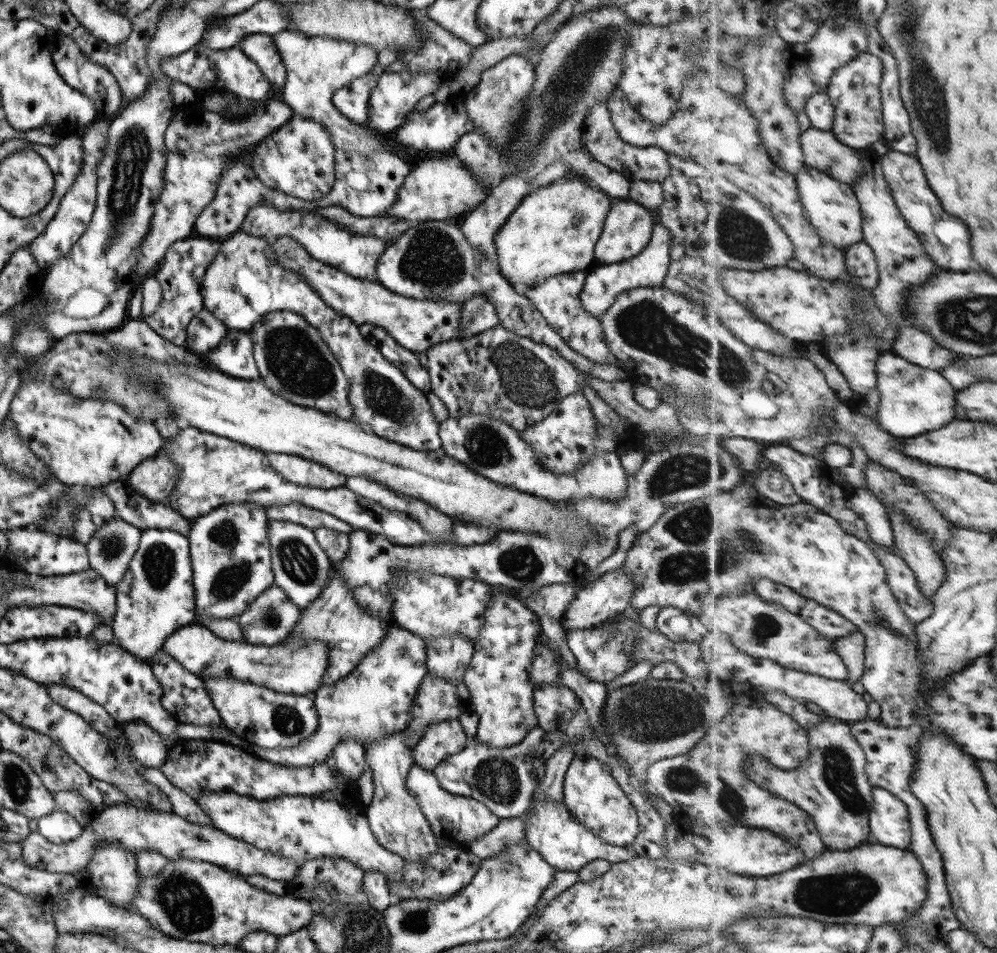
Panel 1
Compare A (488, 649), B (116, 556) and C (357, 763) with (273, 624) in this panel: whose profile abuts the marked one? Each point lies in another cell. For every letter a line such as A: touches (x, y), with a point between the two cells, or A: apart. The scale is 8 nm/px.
A: apart
B: apart
C: apart

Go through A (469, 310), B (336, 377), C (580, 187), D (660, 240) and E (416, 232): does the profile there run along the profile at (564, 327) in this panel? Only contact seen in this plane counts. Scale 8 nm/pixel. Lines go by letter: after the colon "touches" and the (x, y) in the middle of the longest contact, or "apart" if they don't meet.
A: apart
B: apart
C: touches (549, 276)
D: touches (579, 299)
E: touches (559, 335)

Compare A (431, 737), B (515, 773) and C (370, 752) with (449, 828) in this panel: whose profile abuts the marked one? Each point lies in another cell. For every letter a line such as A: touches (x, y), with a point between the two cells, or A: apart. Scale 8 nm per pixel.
A: touches (422, 767)
B: touches (463, 795)
C: touches (418, 806)

